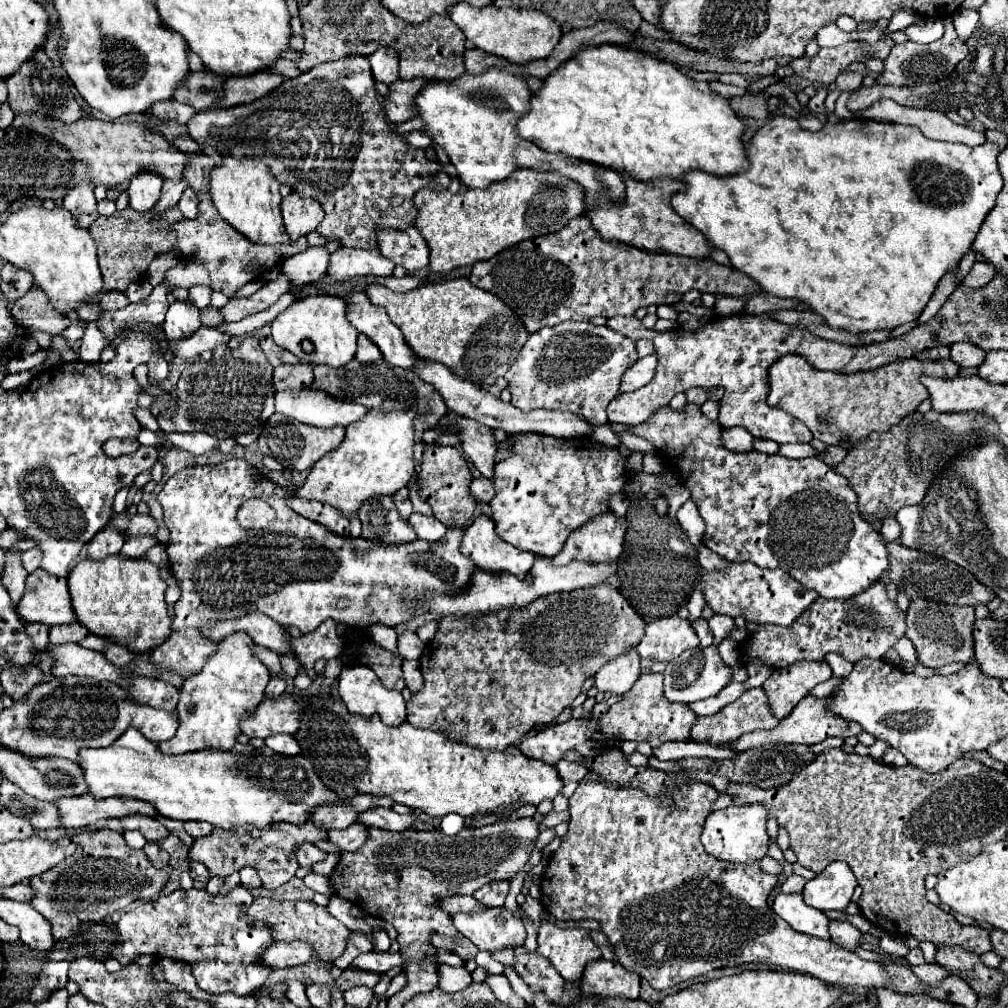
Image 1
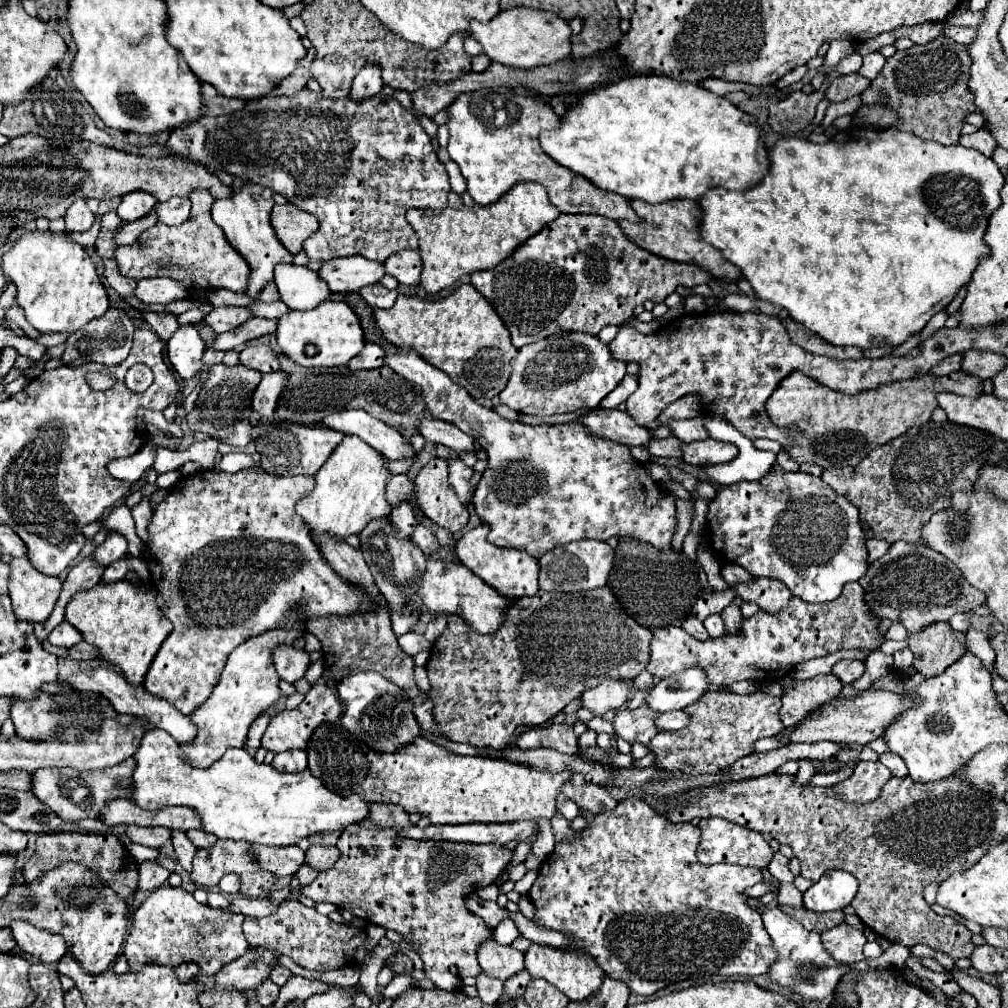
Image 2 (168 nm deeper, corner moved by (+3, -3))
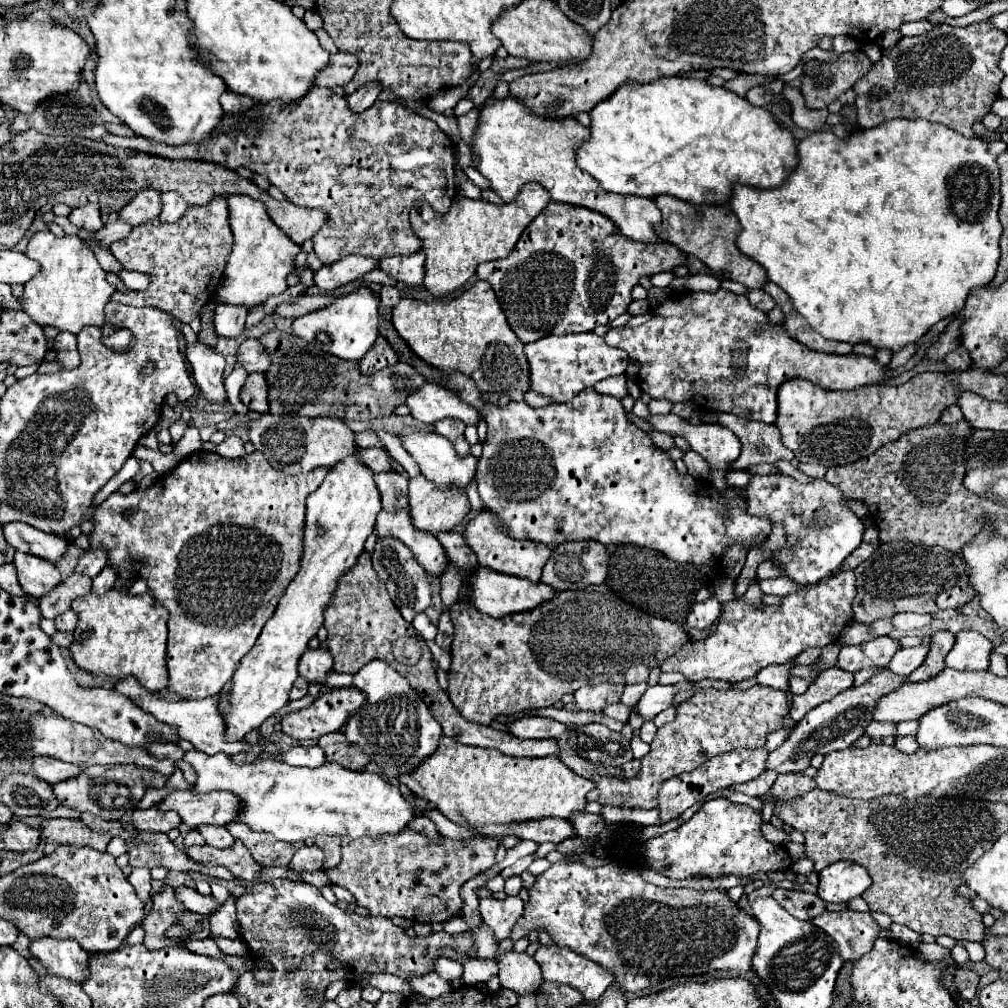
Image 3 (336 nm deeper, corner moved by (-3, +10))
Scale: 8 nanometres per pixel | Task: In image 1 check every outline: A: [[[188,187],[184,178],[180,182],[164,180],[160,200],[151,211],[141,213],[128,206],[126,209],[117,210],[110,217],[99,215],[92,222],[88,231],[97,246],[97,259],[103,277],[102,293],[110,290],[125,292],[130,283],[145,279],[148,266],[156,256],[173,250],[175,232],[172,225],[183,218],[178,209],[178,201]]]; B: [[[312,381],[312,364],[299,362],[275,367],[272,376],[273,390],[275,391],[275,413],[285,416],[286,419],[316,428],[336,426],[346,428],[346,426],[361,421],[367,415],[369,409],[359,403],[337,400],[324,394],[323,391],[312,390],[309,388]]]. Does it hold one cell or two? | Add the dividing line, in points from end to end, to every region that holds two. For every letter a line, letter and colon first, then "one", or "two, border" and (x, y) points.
A: two, border (177, 206), (172, 206), (158, 217), (153, 217), (151, 211)
B: two, border (308, 387), (284, 389), (275, 392)

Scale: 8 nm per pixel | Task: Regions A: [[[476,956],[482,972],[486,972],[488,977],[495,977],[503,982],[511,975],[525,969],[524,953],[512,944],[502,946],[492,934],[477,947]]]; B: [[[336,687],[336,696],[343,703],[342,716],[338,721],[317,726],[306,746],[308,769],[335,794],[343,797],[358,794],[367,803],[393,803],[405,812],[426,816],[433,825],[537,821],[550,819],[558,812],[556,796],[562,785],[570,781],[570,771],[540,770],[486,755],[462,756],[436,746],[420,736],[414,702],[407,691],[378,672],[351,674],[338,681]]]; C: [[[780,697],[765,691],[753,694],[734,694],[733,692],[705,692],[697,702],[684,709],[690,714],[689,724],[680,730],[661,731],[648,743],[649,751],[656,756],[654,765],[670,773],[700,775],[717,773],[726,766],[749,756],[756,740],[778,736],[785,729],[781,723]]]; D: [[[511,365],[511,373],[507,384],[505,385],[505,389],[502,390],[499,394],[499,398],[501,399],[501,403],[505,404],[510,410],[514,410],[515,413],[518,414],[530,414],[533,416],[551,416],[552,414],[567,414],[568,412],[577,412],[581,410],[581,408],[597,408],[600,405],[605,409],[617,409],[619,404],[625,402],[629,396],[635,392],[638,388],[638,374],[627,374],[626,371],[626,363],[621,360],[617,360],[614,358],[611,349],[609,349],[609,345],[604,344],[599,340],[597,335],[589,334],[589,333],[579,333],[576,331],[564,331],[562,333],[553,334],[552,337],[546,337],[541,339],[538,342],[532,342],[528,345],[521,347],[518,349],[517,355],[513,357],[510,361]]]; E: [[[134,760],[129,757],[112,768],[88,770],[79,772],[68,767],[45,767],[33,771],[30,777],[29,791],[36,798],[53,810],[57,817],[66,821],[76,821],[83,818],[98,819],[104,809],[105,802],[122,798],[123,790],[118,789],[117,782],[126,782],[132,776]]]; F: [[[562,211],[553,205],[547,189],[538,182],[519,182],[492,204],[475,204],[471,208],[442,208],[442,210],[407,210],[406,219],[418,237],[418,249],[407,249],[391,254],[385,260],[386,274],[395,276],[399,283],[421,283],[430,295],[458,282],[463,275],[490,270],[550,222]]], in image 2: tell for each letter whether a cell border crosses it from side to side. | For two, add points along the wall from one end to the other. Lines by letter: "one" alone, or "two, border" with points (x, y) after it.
A: one
B: two, border (339, 720), (359, 740), (381, 752), (391, 752), (419, 735)
C: one
D: two, border (627, 374), (612, 389), (600, 404)
E: one
F: two, border (418, 248), (421, 254), (420, 282)

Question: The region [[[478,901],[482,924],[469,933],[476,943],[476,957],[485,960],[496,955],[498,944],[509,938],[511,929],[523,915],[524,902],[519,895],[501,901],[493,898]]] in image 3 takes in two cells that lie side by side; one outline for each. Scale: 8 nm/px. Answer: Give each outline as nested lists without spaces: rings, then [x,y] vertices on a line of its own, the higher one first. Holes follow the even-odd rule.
[[[517,895],[507,896],[501,901],[493,898],[481,898],[478,901],[482,924],[491,928],[495,942],[500,944],[504,939],[508,939],[511,929],[523,915],[523,899]]]
[[[480,924],[471,930],[470,935],[476,943],[476,957],[478,959],[487,959],[496,955],[498,942],[495,942],[494,933],[486,924]]]

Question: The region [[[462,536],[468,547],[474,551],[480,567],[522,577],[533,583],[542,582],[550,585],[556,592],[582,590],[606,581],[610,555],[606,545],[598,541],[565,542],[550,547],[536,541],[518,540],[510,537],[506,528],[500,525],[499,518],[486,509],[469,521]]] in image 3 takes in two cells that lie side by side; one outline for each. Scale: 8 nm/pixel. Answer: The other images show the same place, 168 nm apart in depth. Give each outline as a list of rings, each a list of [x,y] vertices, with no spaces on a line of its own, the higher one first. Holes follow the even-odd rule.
[[[486,509],[480,511],[479,515],[469,521],[462,536],[468,547],[474,551],[480,567],[522,577],[533,583],[541,582],[544,565],[552,553],[552,547],[544,545],[544,543],[510,537],[506,528],[500,525],[499,518]]]
[[[594,540],[565,542],[552,547],[551,557],[544,565],[541,582],[556,591],[582,590],[604,584],[608,573],[610,555],[606,545]]]

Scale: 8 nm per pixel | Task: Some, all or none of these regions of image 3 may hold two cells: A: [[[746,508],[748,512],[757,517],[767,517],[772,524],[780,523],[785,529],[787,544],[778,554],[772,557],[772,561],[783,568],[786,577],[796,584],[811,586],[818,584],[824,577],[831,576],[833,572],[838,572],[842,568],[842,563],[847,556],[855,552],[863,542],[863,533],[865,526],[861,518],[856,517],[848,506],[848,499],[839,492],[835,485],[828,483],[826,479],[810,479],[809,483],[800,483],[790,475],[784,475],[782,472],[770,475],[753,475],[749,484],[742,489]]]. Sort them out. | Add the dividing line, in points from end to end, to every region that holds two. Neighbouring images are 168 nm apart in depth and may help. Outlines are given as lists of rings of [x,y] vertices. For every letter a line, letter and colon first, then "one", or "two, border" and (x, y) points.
A: one

